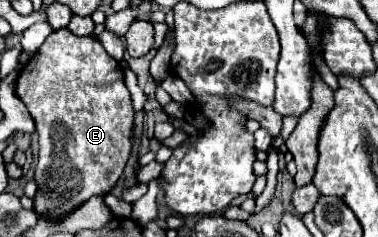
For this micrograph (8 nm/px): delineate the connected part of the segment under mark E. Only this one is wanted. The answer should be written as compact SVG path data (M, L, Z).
M69 29L53 31L23 67L17 81L17 95L27 105L39 133L39 159L35 167L37 195L33 199L33 211L39 217L59 221L79 209L91 197L107 195L117 185L131 155L135 109L131 93L123 81L121 65L107 55L99 39L91 35L77 37Z

